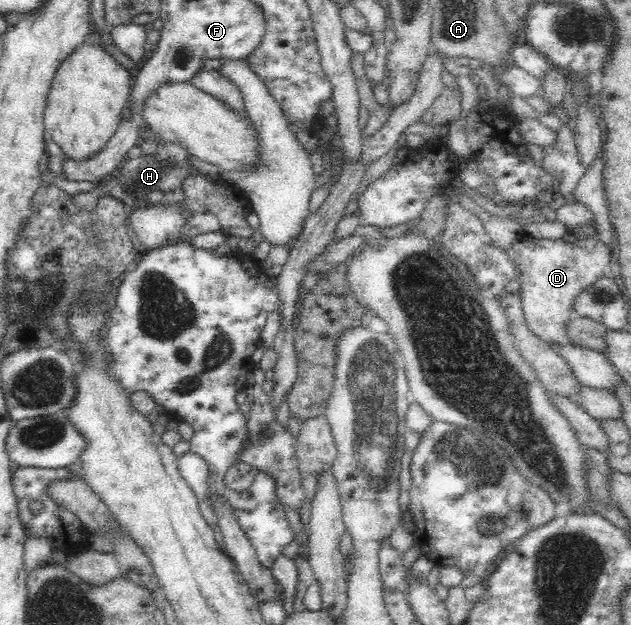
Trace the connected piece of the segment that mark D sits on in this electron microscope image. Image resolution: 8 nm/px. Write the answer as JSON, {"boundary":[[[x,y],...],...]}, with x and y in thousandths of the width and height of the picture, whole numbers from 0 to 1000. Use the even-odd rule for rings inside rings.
{"boundary":[[[827,376],[802,403],[818,422],[818,458],[827,470],[827,490],[837,525],[870,550],[910,552],[897,523],[910,510],[911,483],[922,466],[964,438],[975,398],[948,381],[916,387],[906,382],[849,382]]]}

